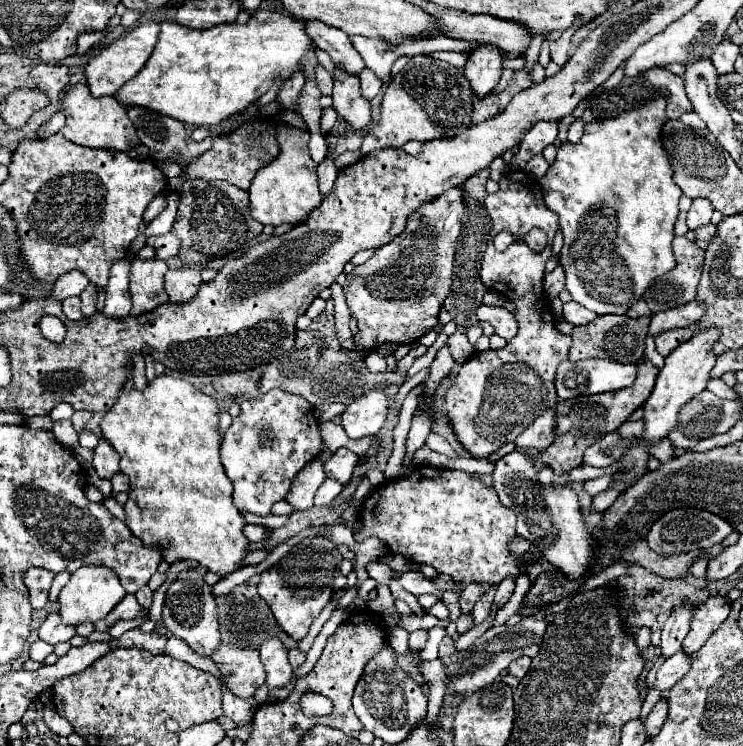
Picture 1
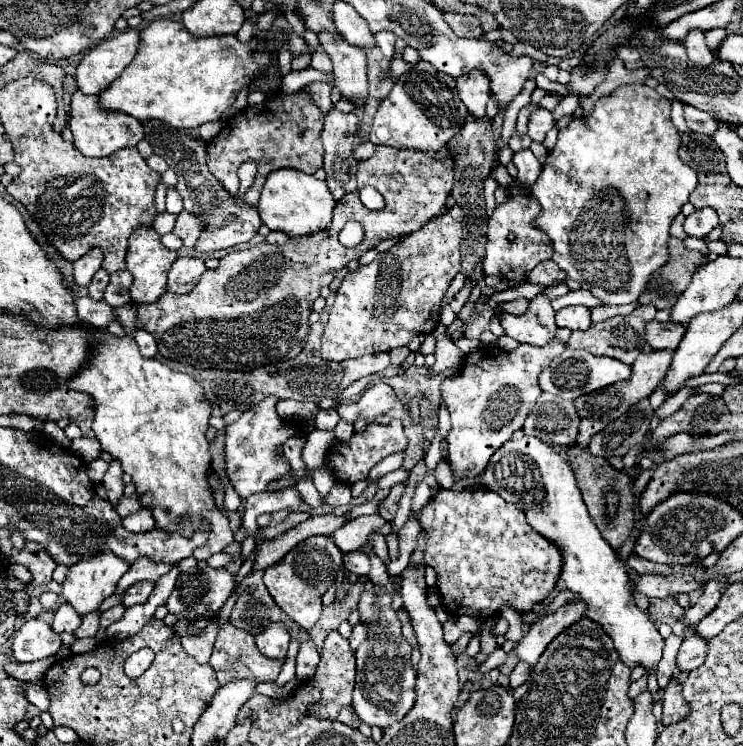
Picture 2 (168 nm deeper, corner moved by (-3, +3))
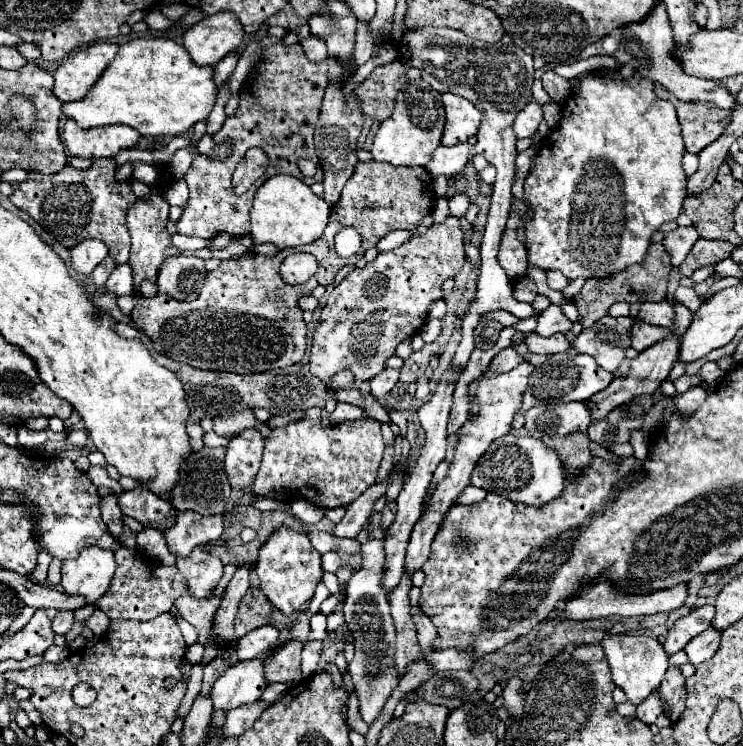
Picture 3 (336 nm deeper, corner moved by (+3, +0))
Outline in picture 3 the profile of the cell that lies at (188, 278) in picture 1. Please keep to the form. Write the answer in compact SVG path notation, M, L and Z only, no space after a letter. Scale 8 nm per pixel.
M172 256L164 260L158 274L158 292L176 300L194 300L204 284L206 268L204 260L196 256Z

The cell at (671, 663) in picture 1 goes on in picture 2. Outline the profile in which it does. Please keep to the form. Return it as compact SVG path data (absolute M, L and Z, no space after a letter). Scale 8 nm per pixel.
M686 635L678 651L678 669L680 671L698 669L706 659L706 651L708 651L706 639L702 639L700 635Z

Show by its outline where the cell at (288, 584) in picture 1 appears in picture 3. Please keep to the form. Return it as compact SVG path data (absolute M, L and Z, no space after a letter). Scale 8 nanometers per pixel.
M286 526L278 528L260 548L260 556L254 570L258 572L260 588L266 598L286 616L294 616L306 610L310 598L314 596L314 588L318 586L324 574L322 554L310 544L308 536L298 534Z

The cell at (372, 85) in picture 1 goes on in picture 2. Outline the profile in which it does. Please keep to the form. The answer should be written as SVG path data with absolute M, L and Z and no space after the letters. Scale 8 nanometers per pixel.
M380 31L374 35L376 37L376 43L380 47L380 51L384 53L386 59L390 59L394 55L394 41L396 41L396 35L392 31Z

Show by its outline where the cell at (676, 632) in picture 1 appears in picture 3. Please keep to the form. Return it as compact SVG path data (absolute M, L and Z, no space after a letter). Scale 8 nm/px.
M654 690L636 710L636 716L644 722L644 724L654 724L658 714L662 714L662 698L660 698L660 692Z

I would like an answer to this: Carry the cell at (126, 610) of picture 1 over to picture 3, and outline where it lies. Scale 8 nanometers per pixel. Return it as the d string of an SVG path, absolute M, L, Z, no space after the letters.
M96 610L96 612L88 618L88 628L96 634L96 638L102 638L102 636L108 632L108 626L110 626L110 618L108 618L102 610Z

